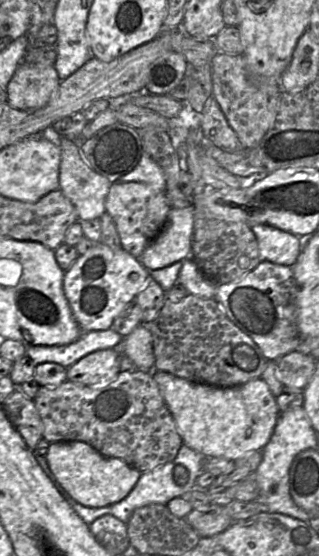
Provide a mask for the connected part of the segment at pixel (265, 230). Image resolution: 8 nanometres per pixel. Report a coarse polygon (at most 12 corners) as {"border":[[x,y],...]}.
{"border":[[267,224],[251,227],[260,261],[293,266],[299,237]]}

